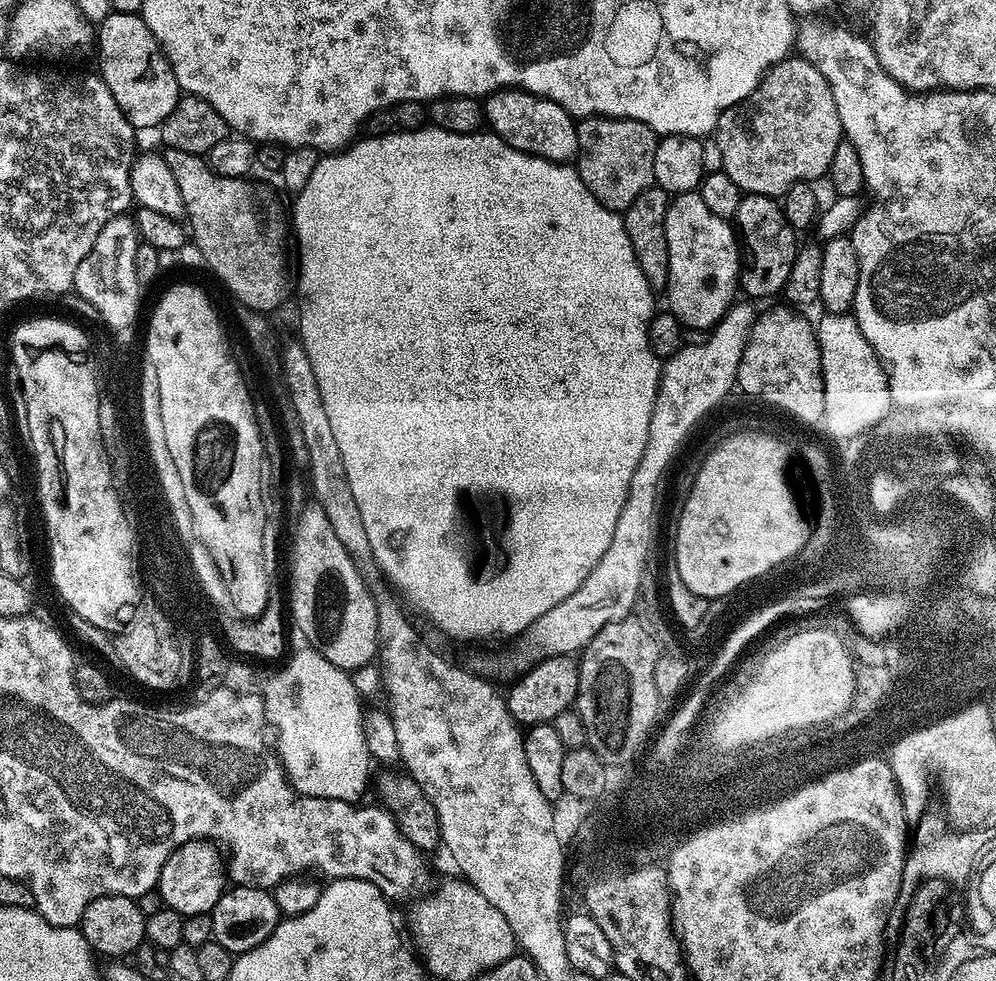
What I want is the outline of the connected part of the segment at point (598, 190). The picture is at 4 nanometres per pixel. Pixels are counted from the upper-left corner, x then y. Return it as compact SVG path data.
M586 116L577 123L576 133L578 150L574 167L602 206L623 213L642 190L655 185L654 150L658 136L650 126L617 116Z

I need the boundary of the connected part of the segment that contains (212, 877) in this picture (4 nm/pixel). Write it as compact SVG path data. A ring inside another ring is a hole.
M191 840L178 846L178 850L174 850L160 867L158 891L163 907L173 908L177 917L211 913L220 895L226 891L226 864L221 849L205 840Z

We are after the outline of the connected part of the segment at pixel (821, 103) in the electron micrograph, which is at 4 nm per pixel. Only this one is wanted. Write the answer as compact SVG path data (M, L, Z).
M792 59L779 60L760 79L760 85L743 102L730 106L716 123L719 167L738 182L741 193L780 198L790 186L827 177L834 150L840 145L842 133L832 87L809 60Z

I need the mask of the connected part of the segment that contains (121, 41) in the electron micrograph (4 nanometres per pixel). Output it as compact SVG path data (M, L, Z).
M111 11L104 21L98 24L98 44L100 40L100 68L98 75L106 82L118 110L126 114L133 128L159 129L160 123L174 110L180 101L182 89L174 78L174 70L160 48L160 43L150 34L139 14L135 12Z

